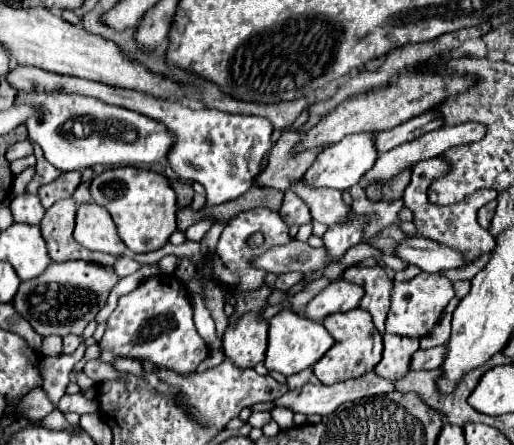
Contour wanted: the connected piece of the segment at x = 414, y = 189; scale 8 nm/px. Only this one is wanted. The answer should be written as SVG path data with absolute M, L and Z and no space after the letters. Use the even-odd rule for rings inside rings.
M433 157L433 159L417 163L413 167L411 183L407 185L407 189L403 193L403 203L405 203L405 207L409 207L413 211L413 225L417 227L419 235L423 235L425 239L431 239L435 243L441 243L441 245L461 251L461 255L465 255L465 263L469 265L469 263L477 261L481 255L491 253L495 247L493 235L477 223L477 211L485 203L493 201L497 197L497 191L481 189L481 191L475 191L473 195L469 195L469 199L463 199L461 203L435 205L429 201L427 191L435 179L441 179L441 175L447 175L447 173L449 173L449 161L445 161L443 157Z

